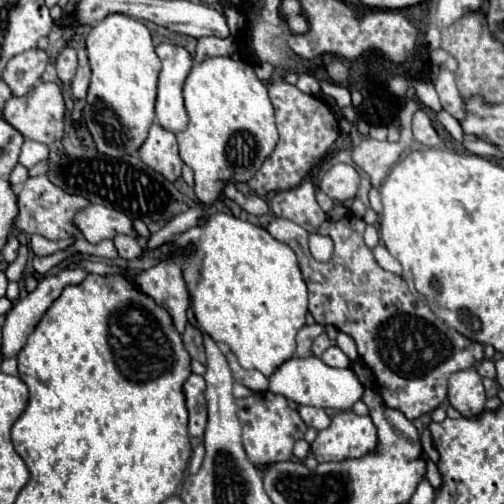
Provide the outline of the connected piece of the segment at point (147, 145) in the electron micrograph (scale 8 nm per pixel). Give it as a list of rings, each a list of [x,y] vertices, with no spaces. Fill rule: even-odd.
[[[157,123],[151,127],[147,141],[139,149],[139,157],[171,183],[181,177],[183,161],[177,151],[175,135]]]

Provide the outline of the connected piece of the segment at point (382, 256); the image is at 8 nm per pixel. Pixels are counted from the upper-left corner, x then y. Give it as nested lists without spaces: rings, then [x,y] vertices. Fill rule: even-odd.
[[[377,245],[377,247],[373,249],[373,255],[375,255],[375,259],[379,261],[379,265],[381,265],[383,269],[401,275],[401,263],[399,263],[383,245]]]

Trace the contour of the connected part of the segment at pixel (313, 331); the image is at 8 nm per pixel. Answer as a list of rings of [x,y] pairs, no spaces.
[[[315,323],[315,325],[305,325],[299,333],[297,333],[297,357],[309,357],[311,353],[311,343],[317,335],[321,335],[325,331],[323,325]]]

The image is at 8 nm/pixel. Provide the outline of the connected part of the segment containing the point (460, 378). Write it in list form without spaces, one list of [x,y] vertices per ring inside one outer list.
[[[475,369],[457,371],[449,377],[449,403],[463,415],[473,417],[485,407],[485,389]]]

